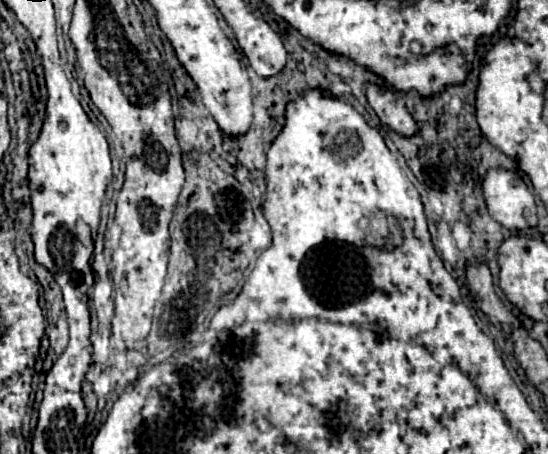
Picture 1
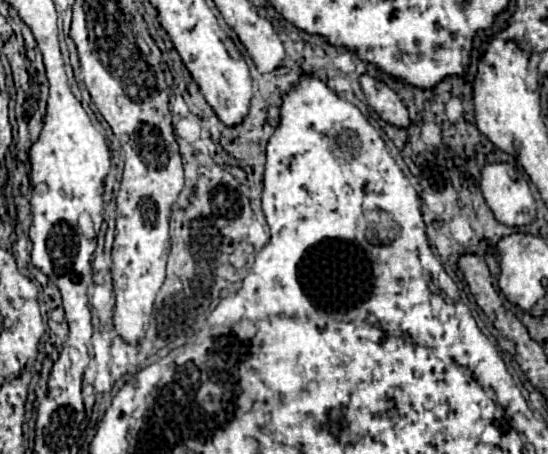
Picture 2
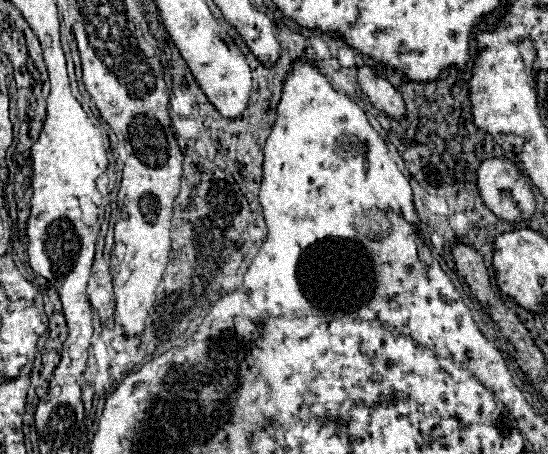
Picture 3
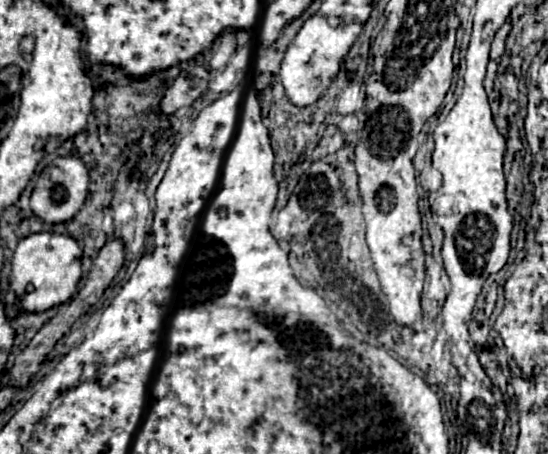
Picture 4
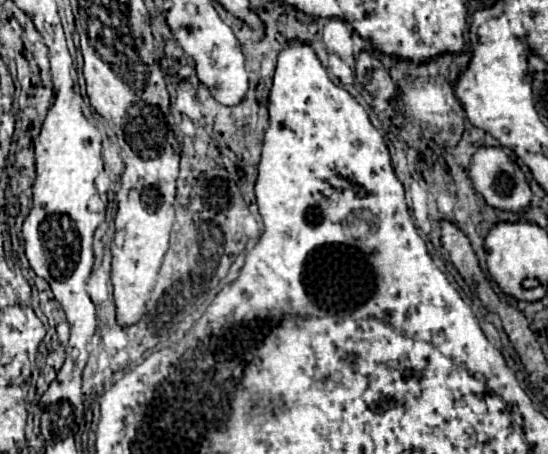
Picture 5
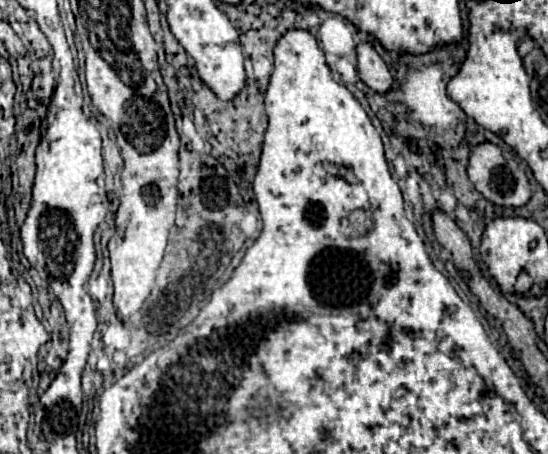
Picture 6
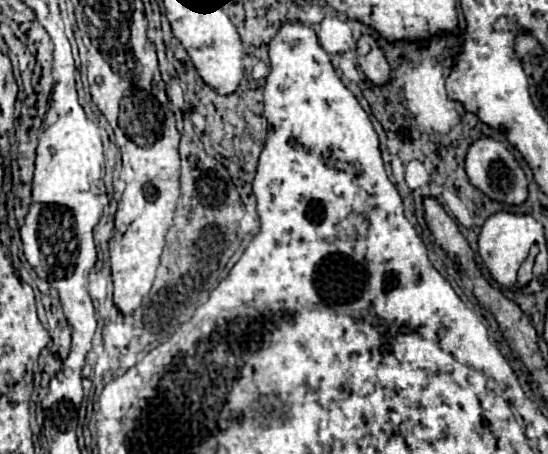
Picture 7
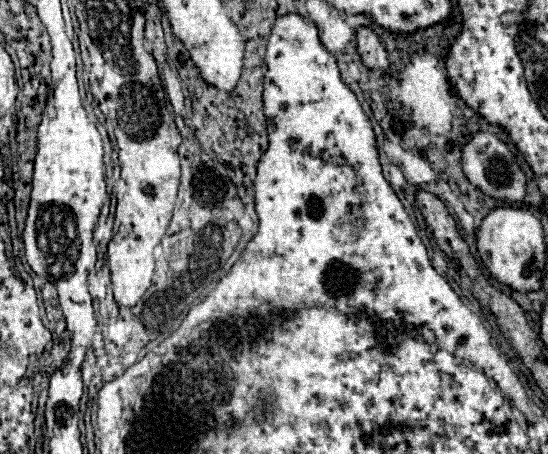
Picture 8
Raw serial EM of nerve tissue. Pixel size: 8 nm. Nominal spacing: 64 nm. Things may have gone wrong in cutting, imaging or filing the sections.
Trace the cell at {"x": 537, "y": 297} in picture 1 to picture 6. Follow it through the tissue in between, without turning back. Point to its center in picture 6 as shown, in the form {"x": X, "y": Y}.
{"x": 511, "y": 246}

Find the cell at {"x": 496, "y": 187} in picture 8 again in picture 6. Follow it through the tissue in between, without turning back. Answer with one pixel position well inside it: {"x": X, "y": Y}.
{"x": 495, "y": 175}

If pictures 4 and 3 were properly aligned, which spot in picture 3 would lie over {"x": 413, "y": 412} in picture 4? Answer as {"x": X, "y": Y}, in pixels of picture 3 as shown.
{"x": 127, "y": 414}

